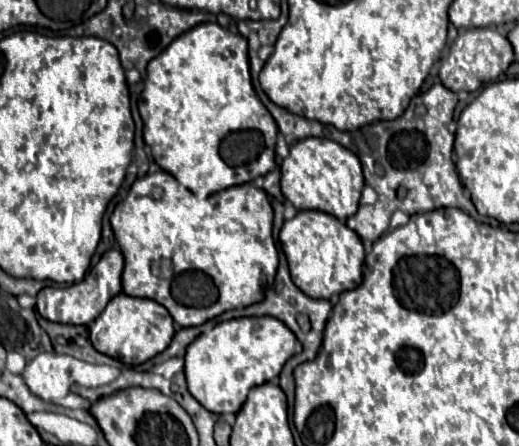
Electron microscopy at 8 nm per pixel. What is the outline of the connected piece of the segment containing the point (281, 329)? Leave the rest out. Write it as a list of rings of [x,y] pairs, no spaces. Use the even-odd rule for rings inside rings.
[[[239,317],[201,333],[184,356],[184,373],[189,393],[211,413],[237,413],[251,387],[279,375],[285,361],[299,353],[297,337],[285,323],[273,317]]]

